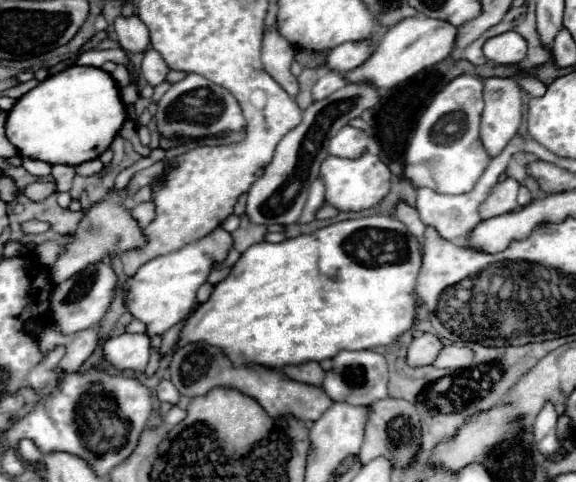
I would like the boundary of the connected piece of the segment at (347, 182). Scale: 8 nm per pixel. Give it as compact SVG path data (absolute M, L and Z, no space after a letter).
M364 151L364 155L356 159L340 159L328 155L320 167L320 179L326 187L326 203L340 211L366 211L376 207L390 191L390 169L388 165L374 153Z

